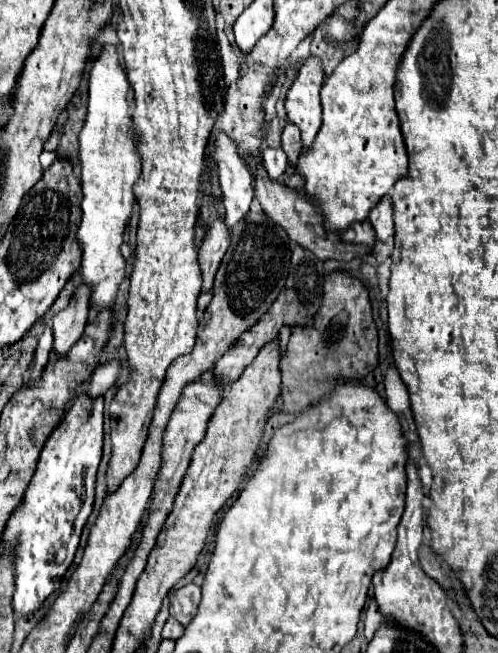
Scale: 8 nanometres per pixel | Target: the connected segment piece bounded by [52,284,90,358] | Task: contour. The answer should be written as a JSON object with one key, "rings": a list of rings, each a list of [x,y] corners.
{"rings":[[[80,286],[74,296],[70,298],[68,308],[58,312],[52,318],[52,330],[54,330],[54,356],[64,358],[66,352],[72,348],[72,344],[84,334],[86,322],[88,322],[88,302],[90,302],[90,290],[88,286]]]}

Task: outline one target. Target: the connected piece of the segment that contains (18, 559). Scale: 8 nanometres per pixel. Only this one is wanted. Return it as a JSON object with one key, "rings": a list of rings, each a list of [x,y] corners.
{"rings":[[[84,394],[76,398],[58,428],[48,436],[24,500],[6,524],[2,546],[10,546],[14,552],[12,566],[16,590],[12,606],[14,614],[22,618],[34,614],[44,600],[60,588],[62,576],[70,568],[80,544],[82,528],[92,514],[96,470],[102,458],[104,438],[102,406],[102,398],[88,400]]]}

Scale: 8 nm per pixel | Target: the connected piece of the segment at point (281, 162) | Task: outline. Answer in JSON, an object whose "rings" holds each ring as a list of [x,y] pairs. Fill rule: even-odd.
{"rings":[[[264,148],[262,164],[272,180],[281,182],[288,166],[288,159],[282,148]]]}

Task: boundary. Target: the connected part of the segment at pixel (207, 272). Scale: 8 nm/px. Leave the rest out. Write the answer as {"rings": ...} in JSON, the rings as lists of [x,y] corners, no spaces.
{"rings":[[[216,220],[212,224],[212,230],[208,230],[208,234],[204,236],[204,242],[198,250],[198,258],[200,258],[200,268],[202,268],[202,290],[208,292],[212,290],[214,284],[214,274],[226,254],[230,246],[230,238],[228,238],[228,228],[224,226],[222,220]]]}

